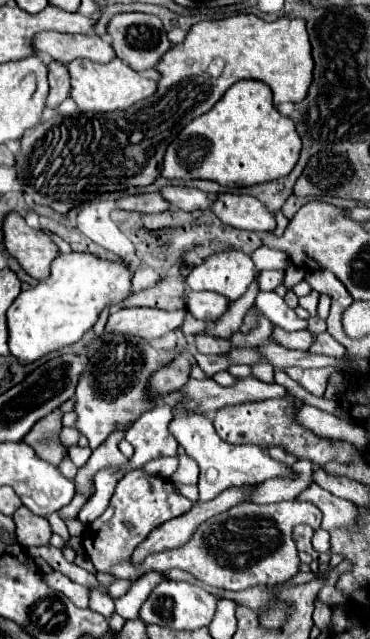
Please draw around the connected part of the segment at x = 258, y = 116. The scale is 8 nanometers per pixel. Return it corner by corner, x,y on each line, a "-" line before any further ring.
242,81
202,117
188,123
166,149
162,177
170,181
206,179
222,187
252,187
286,177
300,155
300,137
294,123
280,115
272,103
272,93
264,83

